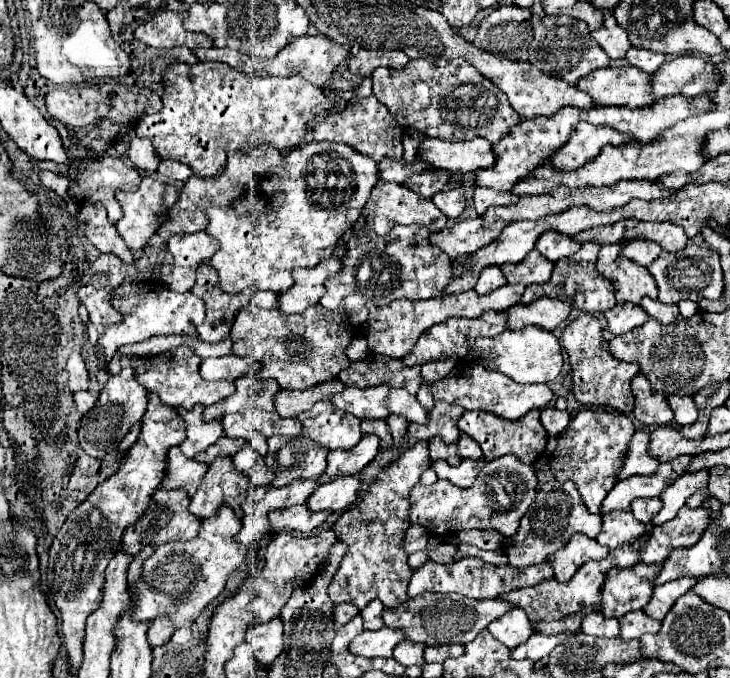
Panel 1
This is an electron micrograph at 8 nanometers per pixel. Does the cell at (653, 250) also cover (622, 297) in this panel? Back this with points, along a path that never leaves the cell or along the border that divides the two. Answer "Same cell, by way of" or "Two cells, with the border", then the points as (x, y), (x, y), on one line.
Two cells, with the border (625, 242), (626, 245), (622, 250), (623, 256), (629, 258), (632, 262), (636, 262), (636, 264), (640, 264), (640, 266), (649, 267)

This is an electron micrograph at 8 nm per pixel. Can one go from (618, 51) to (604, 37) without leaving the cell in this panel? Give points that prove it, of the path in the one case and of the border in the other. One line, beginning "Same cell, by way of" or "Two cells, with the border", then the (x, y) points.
Same cell, by way of (615, 52)

